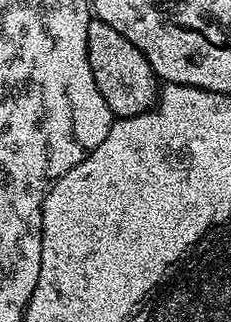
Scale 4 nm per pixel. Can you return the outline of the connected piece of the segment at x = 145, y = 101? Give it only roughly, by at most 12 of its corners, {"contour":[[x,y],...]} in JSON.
{"contour":[[91,20],[88,64],[115,119],[158,101],[152,64]]}

